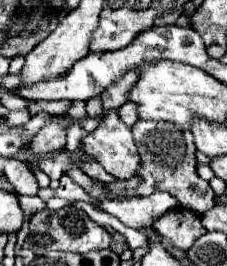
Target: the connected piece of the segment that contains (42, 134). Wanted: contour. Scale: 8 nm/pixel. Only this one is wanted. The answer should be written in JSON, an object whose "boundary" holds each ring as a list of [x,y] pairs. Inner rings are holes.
{"boundary":[[[51,124],[51,126],[43,126],[35,134],[35,138],[31,142],[31,150],[35,152],[35,156],[43,156],[49,152],[63,150],[65,142],[67,142],[67,126]]]}

